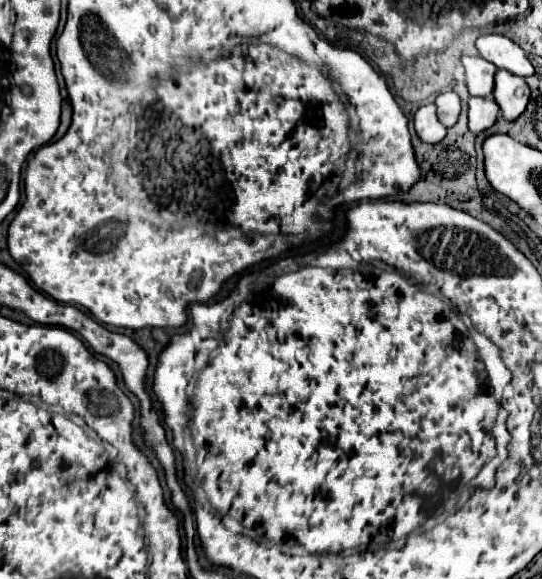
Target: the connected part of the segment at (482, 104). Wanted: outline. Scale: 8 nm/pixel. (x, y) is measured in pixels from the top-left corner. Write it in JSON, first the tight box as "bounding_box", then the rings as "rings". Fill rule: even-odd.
{"bounding_box":[468,97,500,133],"rings":[[[470,97],[468,99],[468,129],[472,133],[480,133],[494,125],[500,107],[492,97]]]}

